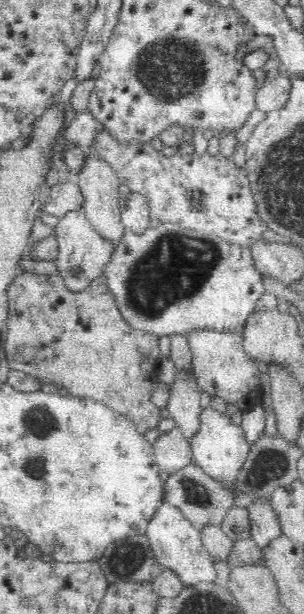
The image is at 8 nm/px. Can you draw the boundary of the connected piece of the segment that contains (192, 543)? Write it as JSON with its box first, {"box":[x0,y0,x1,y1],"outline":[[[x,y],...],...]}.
{"box":[145,503,216,587],"outline":[[[162,503],[155,512],[155,516],[149,521],[145,535],[149,540],[155,560],[164,569],[173,572],[183,583],[183,586],[195,587],[215,584],[216,575],[212,556],[202,546],[199,531],[187,519],[183,518],[179,509]]]}

